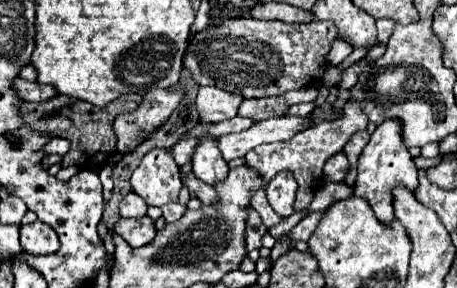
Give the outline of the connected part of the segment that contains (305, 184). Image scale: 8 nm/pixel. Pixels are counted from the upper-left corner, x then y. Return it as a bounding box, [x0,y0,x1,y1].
[246,100,368,212]

